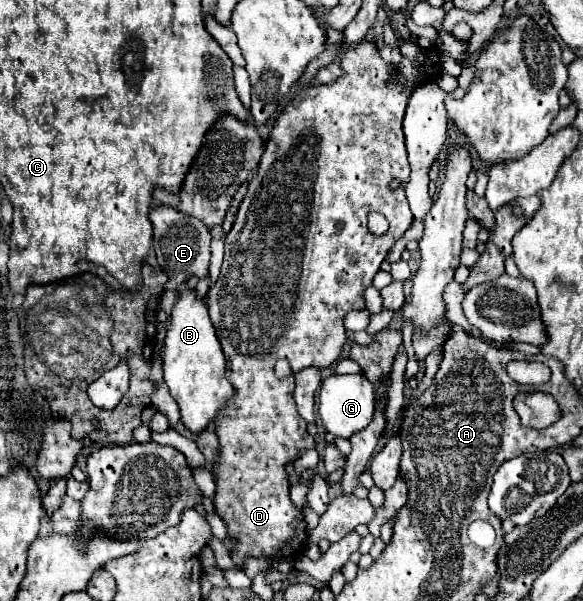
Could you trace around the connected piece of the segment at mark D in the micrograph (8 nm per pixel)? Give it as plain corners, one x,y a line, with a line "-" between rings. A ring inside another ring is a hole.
360,42
354,48
348,48
346,52
342,52
340,56
342,60
342,76
330,84
324,86
308,86
302,88
302,92
296,92
296,96
292,98
292,102
282,110
282,114
278,116
270,138
266,142
264,154
260,158
260,166
258,172
254,174
254,178
248,184
248,192
236,212
236,220
232,230
226,234
224,244
226,244
226,254
224,254
224,264
220,270
218,280
212,284
212,288
208,290
206,296
206,304
210,310
210,318
212,324
216,328
218,340
222,344
226,362
228,362
228,380
234,386
234,404
226,406
226,410
222,410
222,418
218,418
216,422
216,434
218,434
218,462
214,462
212,474
216,480
216,496
214,496
214,510
216,514
224,520
226,528
228,528
228,538
234,542
234,548
230,550
232,562
236,566
244,566
244,562
248,558
288,558
288,560
298,560
300,556
304,556
304,550
308,546
308,532
306,532
306,522
304,522
304,514
302,510
298,510
292,500
290,500
290,480
288,480
288,472
286,472
286,464
292,464
300,452
308,450
308,448
316,448
314,438
306,432
306,422
302,420
302,416
296,410
296,402
294,402
294,374
298,374
304,368
328,368
332,366
342,352
342,346
346,344
346,330
344,330
344,316
352,310
364,310
364,290
368,286
372,286
372,278
376,276
376,272
380,272
380,264
384,262
384,258
388,256
390,248
394,246
394,242
398,238
404,236
404,232
410,228
414,216
408,208
406,202
406,194
404,194
404,186
408,182
408,174
410,174
410,166
408,166
408,158
406,158
406,146
404,146
404,134
402,134
402,118
404,118
404,110
408,106
408,98
410,92
406,90
398,90
398,88
390,88
390,80
396,74
396,66
388,64
380,58
380,52
376,48
376,44
372,42
-
398,180
400,186
398,188
390,188
390,182
-
368,212
380,212
388,218
390,222
390,230
384,236
372,236
366,228
366,216
-
286,358
290,362
292,374
286,378
276,378
274,374
274,364
276,360

